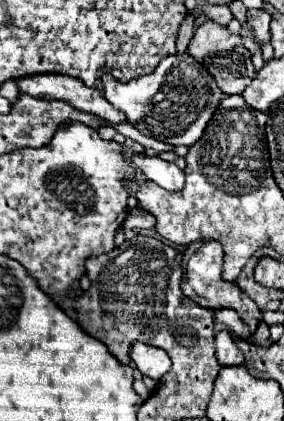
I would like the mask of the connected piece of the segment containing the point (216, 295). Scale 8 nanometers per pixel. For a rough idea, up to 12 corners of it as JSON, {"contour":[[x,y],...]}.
{"contour":[[191,243],[183,293],[207,309],[231,307],[251,331],[261,309],[221,277],[223,247]]}

